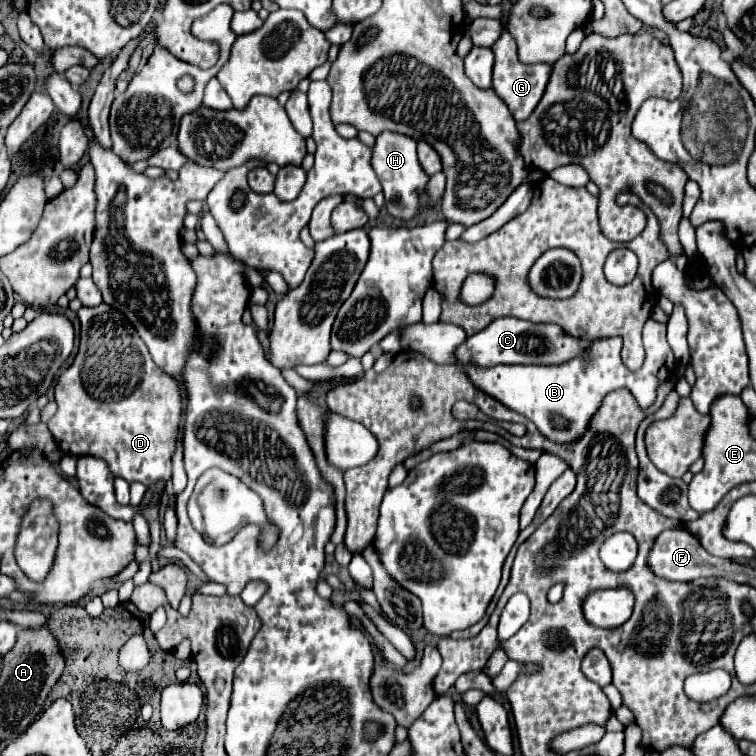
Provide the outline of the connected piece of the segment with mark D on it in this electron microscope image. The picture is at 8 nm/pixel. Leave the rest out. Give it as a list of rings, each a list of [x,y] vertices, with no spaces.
[[[100,303],[96,307],[82,307],[78,311],[78,317],[82,323],[80,351],[54,387],[58,411],[48,421],[48,429],[54,435],[58,449],[72,457],[100,457],[108,463],[114,477],[122,477],[128,483],[138,481],[146,487],[158,481],[166,483],[172,473],[174,437],[182,419],[178,383],[160,367],[156,367],[134,325],[120,311],[112,309],[106,303]]]

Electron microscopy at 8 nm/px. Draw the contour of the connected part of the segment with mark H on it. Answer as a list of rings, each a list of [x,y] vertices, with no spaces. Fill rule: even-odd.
[[[384,131],[382,135],[376,137],[372,167],[378,175],[378,181],[382,183],[388,213],[394,219],[410,221],[410,219],[416,219],[424,211],[422,195],[424,195],[426,183],[430,179],[428,175],[442,171],[442,161],[440,161],[440,155],[434,151],[434,147],[430,147],[426,141],[418,141],[418,157],[416,157],[416,141],[414,139],[410,139],[408,135],[402,135],[402,133]],[[418,159],[422,161],[422,165]]]

